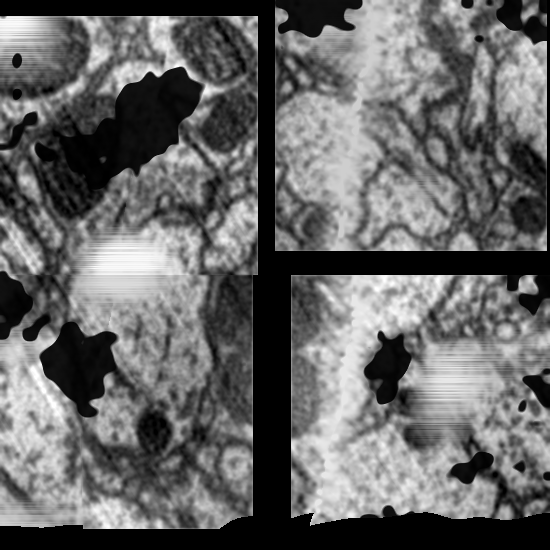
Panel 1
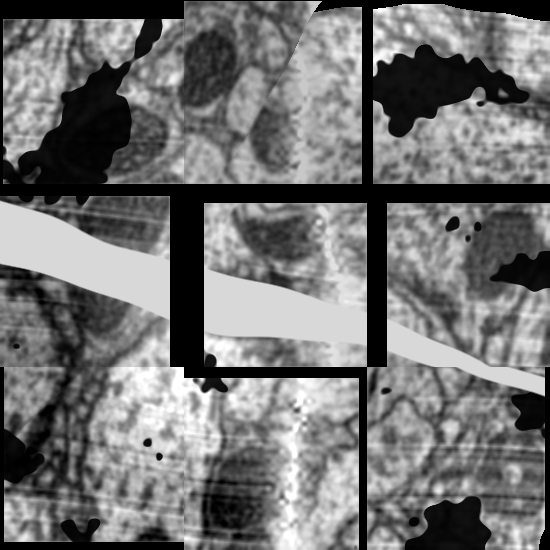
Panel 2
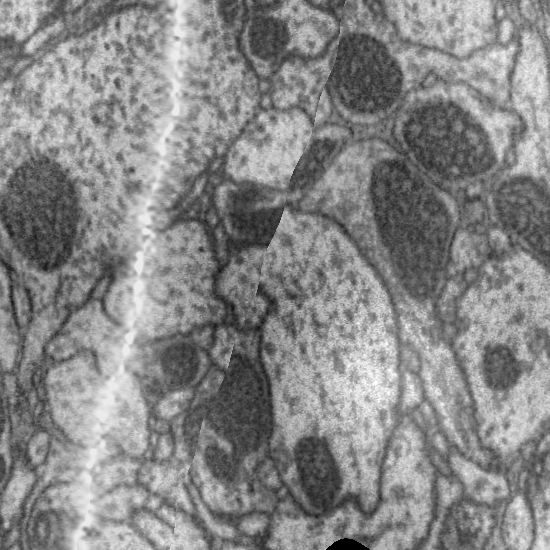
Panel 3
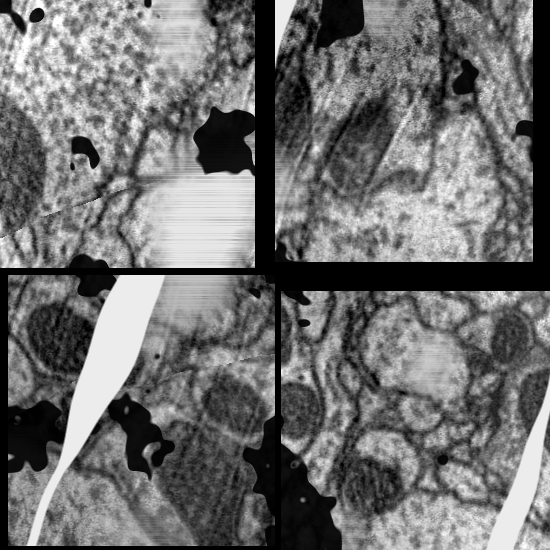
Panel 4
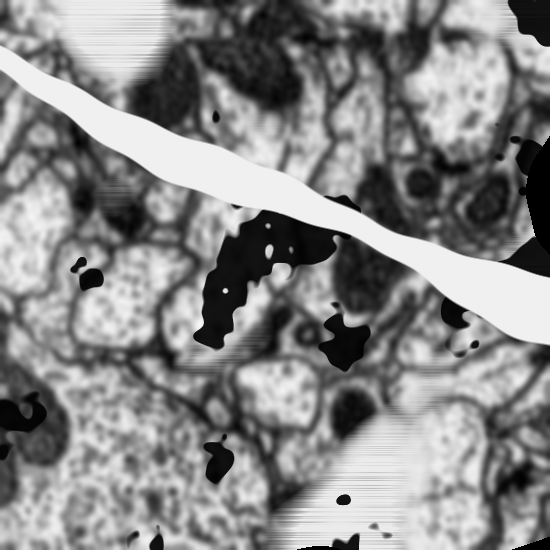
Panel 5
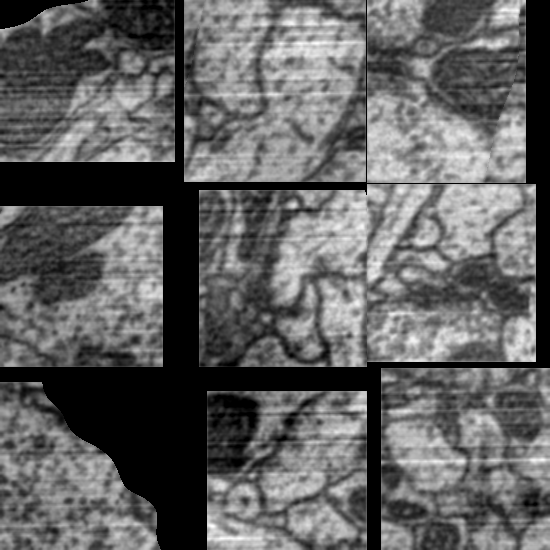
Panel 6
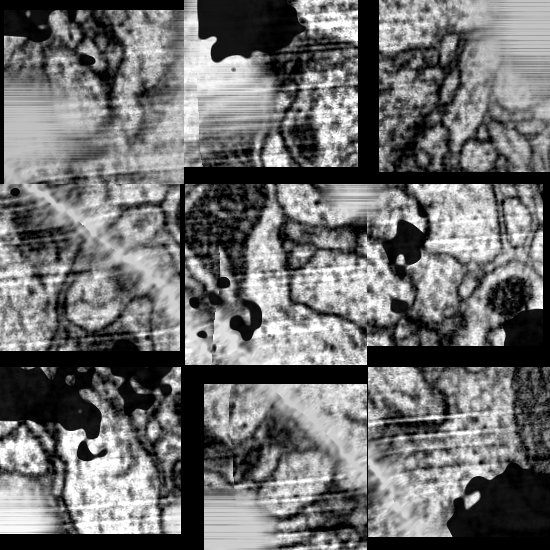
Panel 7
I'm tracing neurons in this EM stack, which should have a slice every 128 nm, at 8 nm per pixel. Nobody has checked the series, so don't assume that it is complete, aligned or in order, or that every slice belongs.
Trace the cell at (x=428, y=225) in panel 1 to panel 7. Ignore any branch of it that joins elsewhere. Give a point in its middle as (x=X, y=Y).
(x=390, y=213)

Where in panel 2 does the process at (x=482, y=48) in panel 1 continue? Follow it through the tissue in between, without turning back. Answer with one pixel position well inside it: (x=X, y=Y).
(x=531, y=321)

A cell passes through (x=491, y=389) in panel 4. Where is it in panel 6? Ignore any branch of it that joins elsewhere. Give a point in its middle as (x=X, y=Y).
(x=434, y=263)

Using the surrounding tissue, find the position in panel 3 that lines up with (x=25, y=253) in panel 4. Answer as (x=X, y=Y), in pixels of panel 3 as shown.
(x=15, y=325)

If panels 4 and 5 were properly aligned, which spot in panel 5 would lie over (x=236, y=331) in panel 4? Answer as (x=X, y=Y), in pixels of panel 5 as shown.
(x=475, y=407)

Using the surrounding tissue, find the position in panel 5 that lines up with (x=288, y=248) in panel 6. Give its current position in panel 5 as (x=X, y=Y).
(x=428, y=354)

